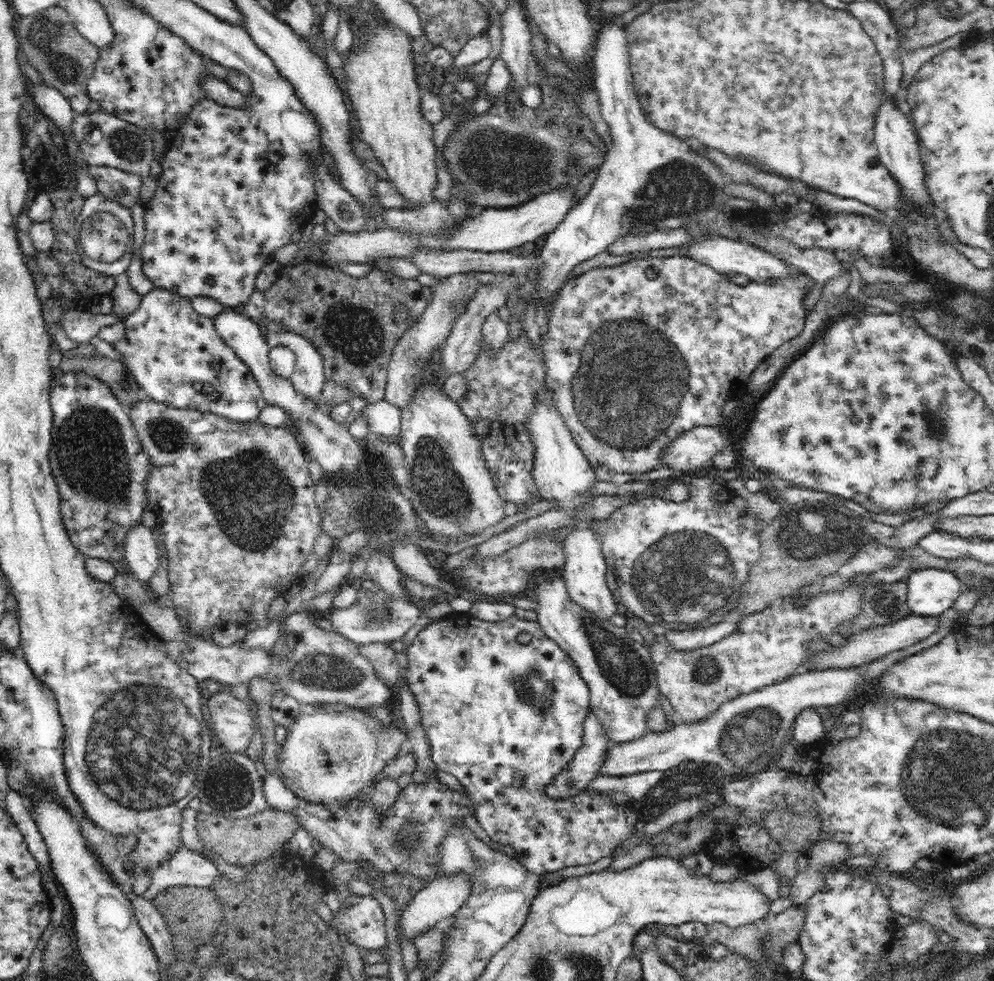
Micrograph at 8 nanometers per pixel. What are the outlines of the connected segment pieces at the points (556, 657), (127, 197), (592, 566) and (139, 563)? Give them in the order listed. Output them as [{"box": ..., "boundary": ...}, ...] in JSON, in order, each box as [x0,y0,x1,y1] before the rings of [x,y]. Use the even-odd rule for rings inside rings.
[{"box":[403,612,630,874],"boundary":[[[469,612],[457,613],[442,621],[424,626],[406,654],[408,664],[403,674],[404,685],[415,704],[419,725],[425,734],[425,740],[428,741],[430,761],[438,770],[453,774],[472,793],[472,799],[478,809],[477,820],[492,840],[515,848],[517,858],[524,862],[528,869],[540,874],[550,874],[550,872],[558,872],[558,870],[564,870],[570,866],[590,864],[603,856],[614,854],[618,843],[630,836],[630,829],[623,811],[607,804],[607,800],[603,800],[601,795],[584,794],[584,797],[573,797],[564,802],[548,800],[544,796],[544,787],[550,782],[550,779],[556,776],[570,761],[574,761],[575,755],[579,754],[584,747],[584,722],[590,713],[590,691],[587,683],[580,677],[572,659],[545,634],[540,622],[526,621],[516,615],[506,618],[506,620],[489,622],[482,618],[472,617]],[[520,634],[530,634],[530,642],[520,644],[520,640],[518,640]]]},{"box":[88,166,143,208],"boundary":[[[88,166],[88,169],[96,180],[98,191],[109,198],[114,198],[129,208],[139,198],[143,178],[140,172],[128,172],[108,166]]]},{"box":[563,522,619,625],"boundary":[[[584,522],[574,525],[574,534],[568,538],[566,549],[568,549],[568,556],[566,556],[568,564],[564,568],[563,580],[570,598],[592,617],[612,625],[615,617],[619,616],[618,600],[608,582],[608,567],[600,552],[600,545],[593,538],[593,534],[585,528]]]},{"box":[121,520,159,582],"boundary":[[[140,520],[134,526],[127,528],[121,545],[126,566],[136,578],[149,582],[159,564],[159,554],[152,529]]]}]

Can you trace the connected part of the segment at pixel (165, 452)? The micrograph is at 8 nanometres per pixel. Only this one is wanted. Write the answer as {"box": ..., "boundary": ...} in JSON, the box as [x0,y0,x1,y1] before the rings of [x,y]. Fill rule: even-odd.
{"box":[130,391,320,634],"boundary":[[[146,391],[139,395],[138,404],[131,410],[130,421],[133,424],[140,448],[145,454],[147,475],[145,490],[150,506],[157,513],[158,521],[164,530],[164,542],[168,548],[170,563],[168,568],[171,589],[169,596],[176,607],[185,607],[190,613],[188,627],[201,634],[205,627],[217,628],[226,624],[242,625],[245,621],[261,620],[270,603],[278,597],[284,597],[299,574],[306,556],[312,552],[313,544],[320,530],[319,510],[314,502],[314,488],[308,461],[304,459],[305,449],[296,439],[292,426],[270,426],[262,422],[238,423],[218,414],[202,409],[179,409],[154,400]]]}

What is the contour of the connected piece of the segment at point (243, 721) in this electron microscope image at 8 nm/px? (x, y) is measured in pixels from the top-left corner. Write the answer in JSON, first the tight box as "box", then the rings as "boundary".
{"box":[208,692,253,753],"boundary":[[[217,692],[208,697],[210,724],[222,751],[240,753],[247,749],[253,722],[248,714],[248,695],[245,700],[236,700],[232,693]]]}

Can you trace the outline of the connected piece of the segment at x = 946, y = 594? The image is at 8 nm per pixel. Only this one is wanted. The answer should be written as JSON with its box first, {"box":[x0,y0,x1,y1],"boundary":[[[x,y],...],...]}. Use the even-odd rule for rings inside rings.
{"box":[906,568,960,618],"boundary":[[[928,568],[910,571],[906,605],[912,616],[939,618],[960,596],[959,580],[951,572]]]}

